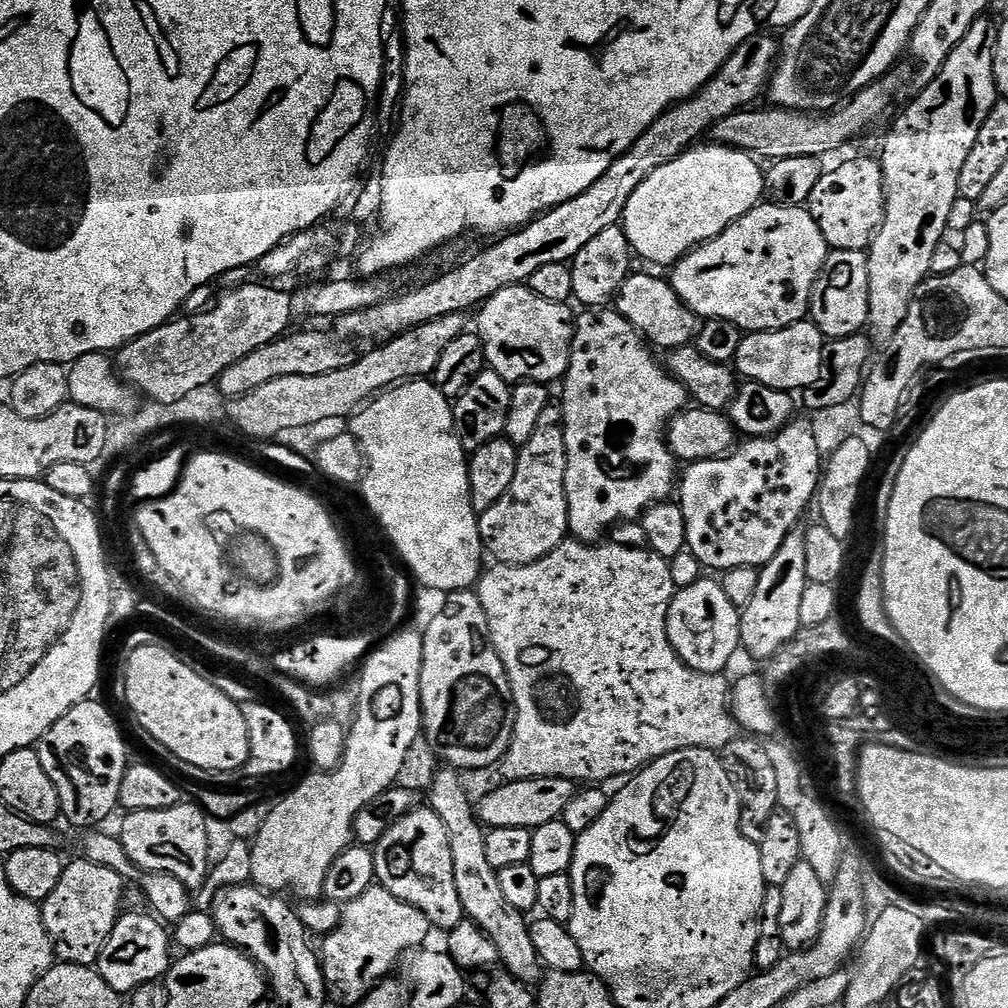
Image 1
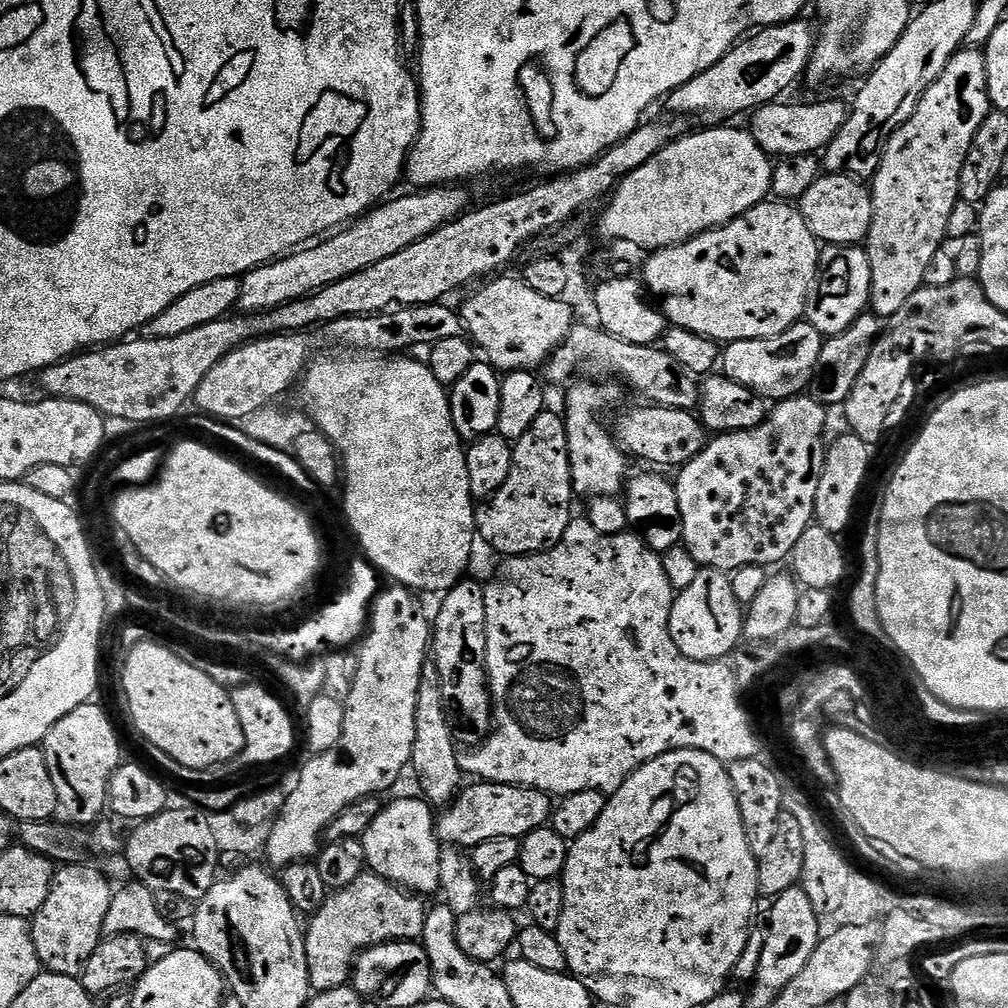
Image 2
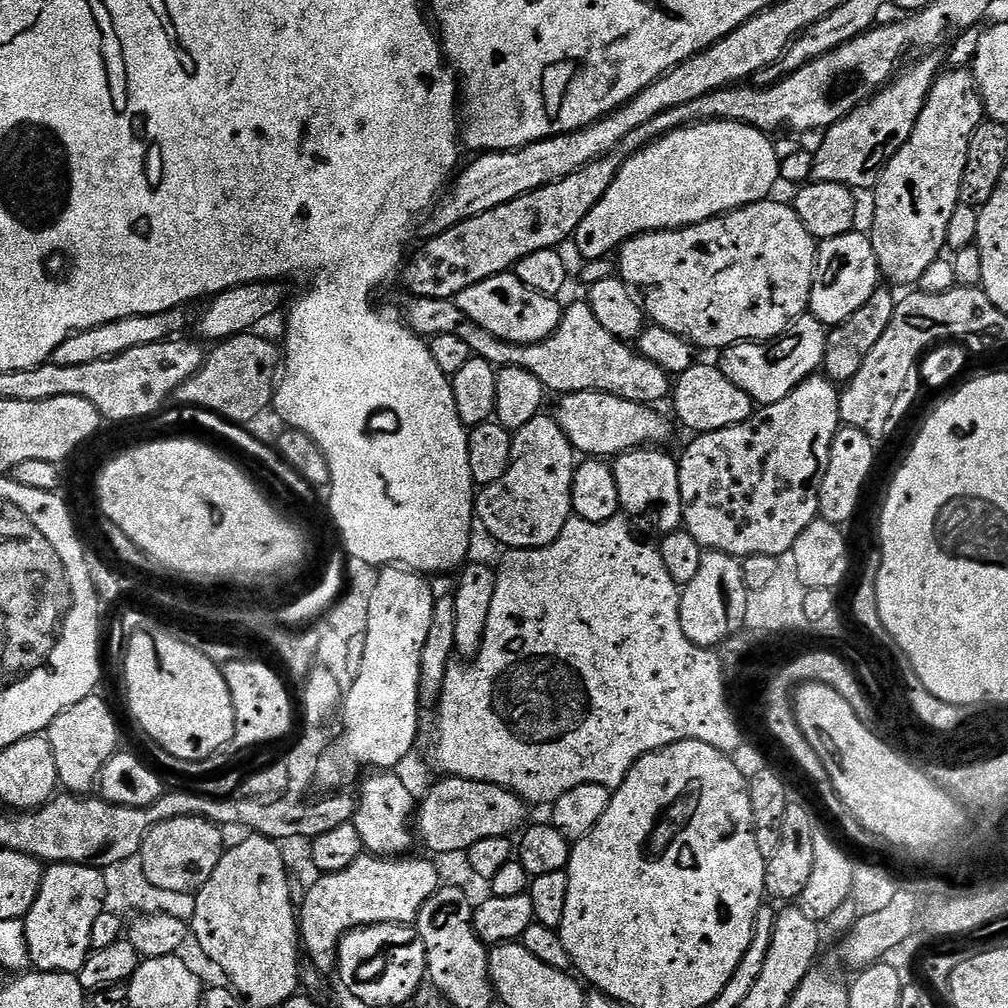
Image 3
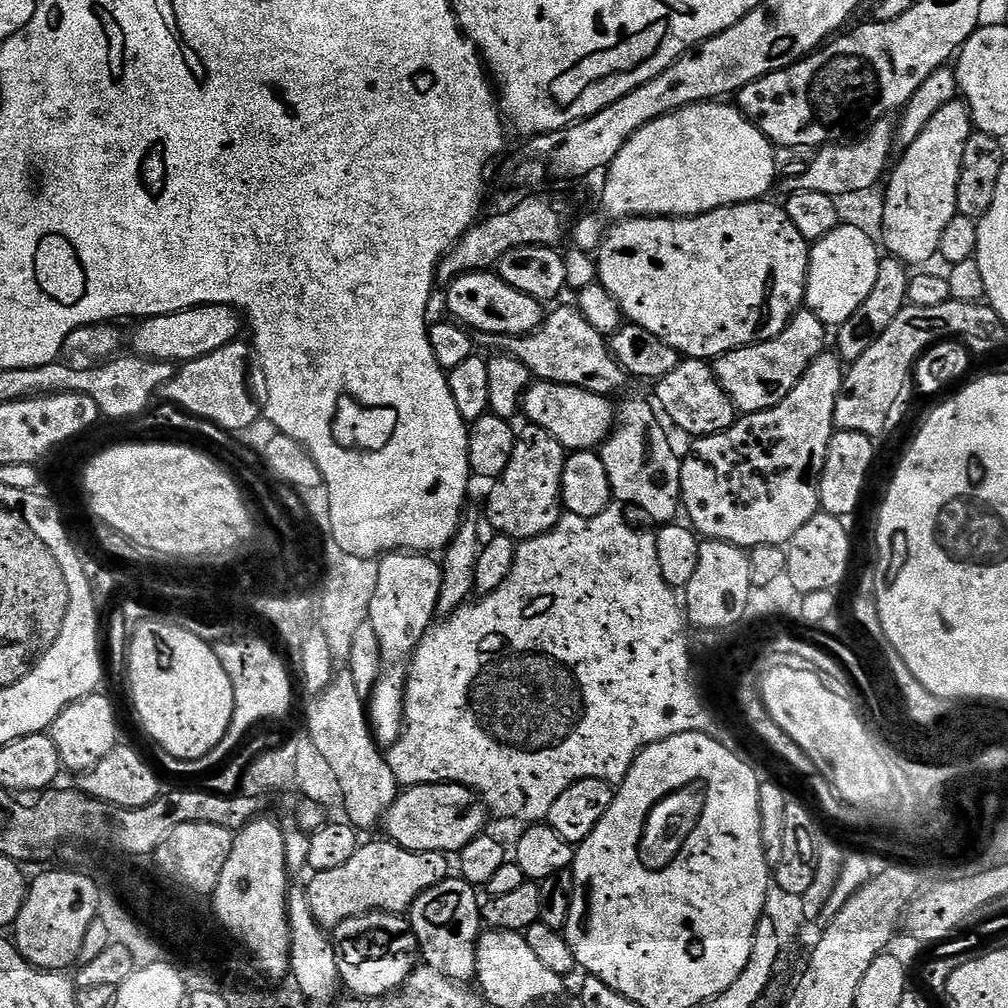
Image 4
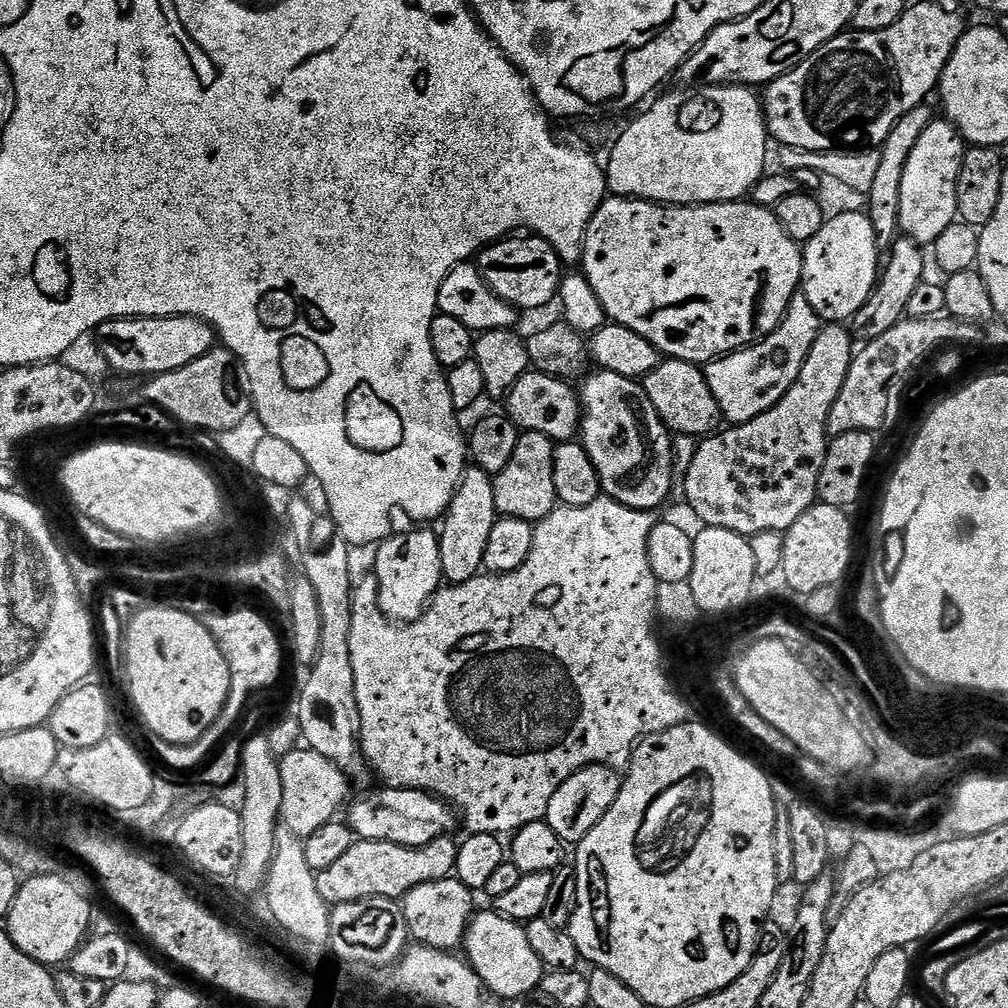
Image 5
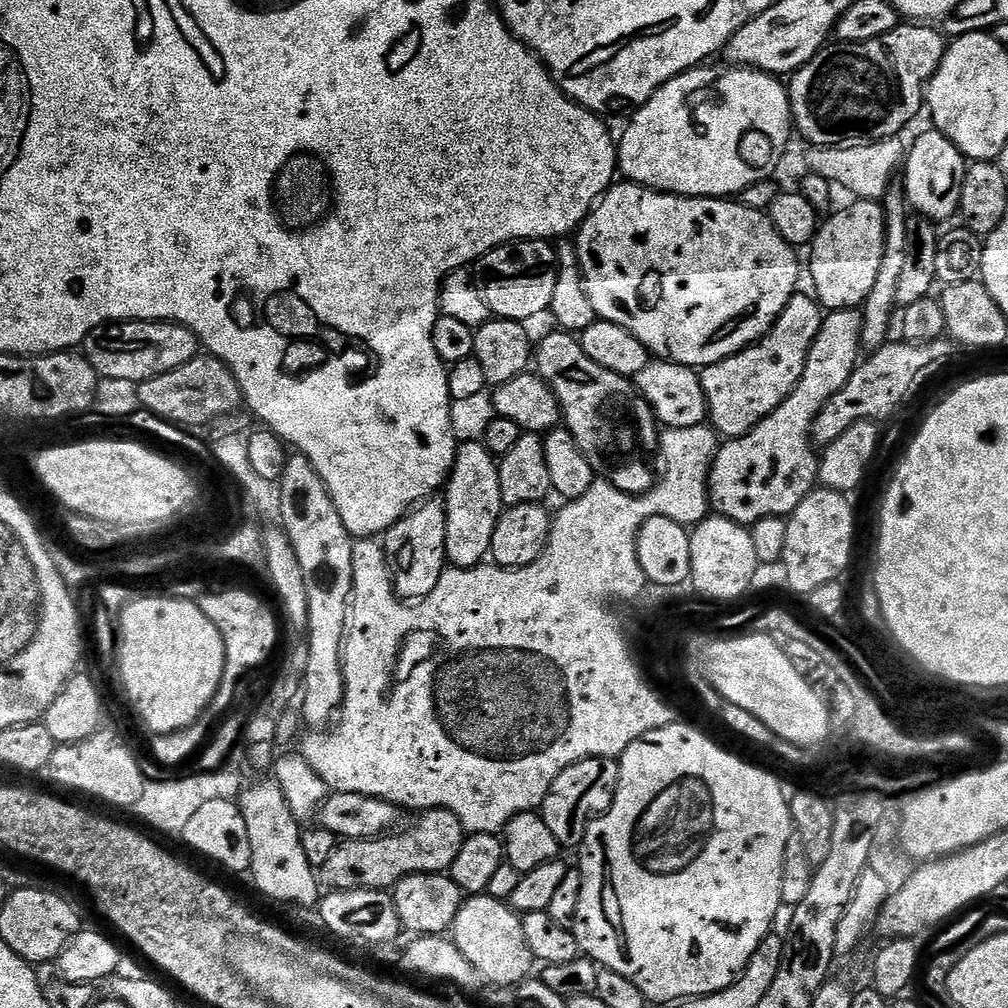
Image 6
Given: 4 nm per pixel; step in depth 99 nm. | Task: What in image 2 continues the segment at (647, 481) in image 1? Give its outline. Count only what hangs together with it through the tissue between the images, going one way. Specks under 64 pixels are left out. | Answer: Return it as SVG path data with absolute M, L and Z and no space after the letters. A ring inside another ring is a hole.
M584 378L573 383L567 389L568 412L564 416L564 425L568 427L568 453L572 467L572 490L577 497L616 496L625 487L629 479L629 457L616 443L613 433L604 429L600 415L615 402L622 391L616 382L593 382Z

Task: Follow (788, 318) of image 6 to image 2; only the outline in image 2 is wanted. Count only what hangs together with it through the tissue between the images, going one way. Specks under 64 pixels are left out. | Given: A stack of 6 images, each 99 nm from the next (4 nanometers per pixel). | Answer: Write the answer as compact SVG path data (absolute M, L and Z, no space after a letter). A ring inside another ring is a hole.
M807 322L795 324L774 338L733 340L723 349L722 372L729 380L768 397L769 401L787 400L803 393L811 385L824 342L825 337Z

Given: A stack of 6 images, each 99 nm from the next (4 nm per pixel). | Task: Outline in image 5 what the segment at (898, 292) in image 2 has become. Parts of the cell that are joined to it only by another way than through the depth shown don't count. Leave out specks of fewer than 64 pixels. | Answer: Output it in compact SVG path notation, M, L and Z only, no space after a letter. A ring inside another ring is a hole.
M936 118L926 126L918 146L910 150L910 162L906 162L906 174L902 174L902 202L898 206L900 232L921 246L935 245L942 230L957 219L958 174L965 151L960 133L944 118Z

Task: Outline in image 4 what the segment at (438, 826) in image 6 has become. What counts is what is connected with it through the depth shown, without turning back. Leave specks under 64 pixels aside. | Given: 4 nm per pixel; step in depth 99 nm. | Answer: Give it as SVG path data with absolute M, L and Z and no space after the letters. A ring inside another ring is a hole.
M387 838L372 840L369 844L368 841L361 843L360 848L354 854L354 858L350 858L350 862L338 866L335 870L317 872L311 877L313 880L306 885L310 910L325 930L334 930L342 922L346 922L355 916L364 916L368 912L407 913L411 909L412 903L423 892L430 890L430 886L441 884L443 880L449 879L448 860L449 857L445 853L411 852L392 843Z

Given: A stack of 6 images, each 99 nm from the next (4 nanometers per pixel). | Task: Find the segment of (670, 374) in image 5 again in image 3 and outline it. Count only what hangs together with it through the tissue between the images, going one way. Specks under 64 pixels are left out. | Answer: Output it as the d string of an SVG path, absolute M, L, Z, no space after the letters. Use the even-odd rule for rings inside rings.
M697 362L690 370L675 377L674 387L670 393L670 405L676 411L676 416L692 431L692 434L717 432L735 424L746 422L752 417L754 402L715 363L703 364Z

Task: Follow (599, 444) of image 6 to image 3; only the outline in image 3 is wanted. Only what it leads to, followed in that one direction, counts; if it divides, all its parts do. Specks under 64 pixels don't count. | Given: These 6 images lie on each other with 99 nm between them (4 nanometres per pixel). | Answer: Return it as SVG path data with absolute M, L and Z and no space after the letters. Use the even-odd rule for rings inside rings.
M645 446L615 457L612 473L618 482L620 507L629 517L652 516L652 524L660 534L675 532L684 523L684 507L680 493L680 466L659 447Z

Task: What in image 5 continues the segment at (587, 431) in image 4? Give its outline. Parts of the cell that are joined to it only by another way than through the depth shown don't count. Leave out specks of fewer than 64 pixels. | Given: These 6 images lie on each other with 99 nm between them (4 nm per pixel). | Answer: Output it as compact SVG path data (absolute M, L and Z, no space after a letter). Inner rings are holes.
M530 370L508 391L506 415L525 432L546 434L554 442L571 441L582 424L582 405L577 389L568 384L567 379Z

